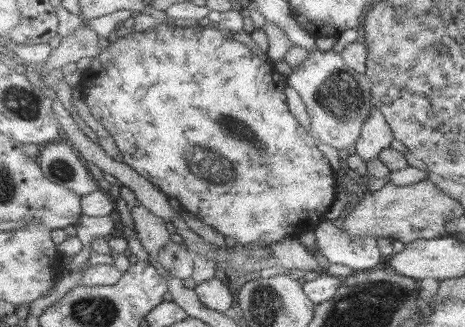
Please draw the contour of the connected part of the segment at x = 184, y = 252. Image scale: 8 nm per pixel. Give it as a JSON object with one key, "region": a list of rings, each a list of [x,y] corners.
{"region":[[[170,241],[160,250],[158,264],[163,272],[168,272],[180,279],[188,279],[194,275],[195,256],[187,245]]]}

